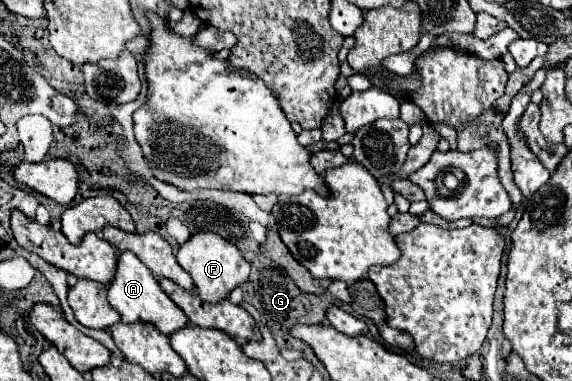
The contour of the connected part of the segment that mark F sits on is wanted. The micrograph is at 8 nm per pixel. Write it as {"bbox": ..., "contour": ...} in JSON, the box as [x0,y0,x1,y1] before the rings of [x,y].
{"bbox":[177,231,251,303],"contour":[[[211,231],[191,235],[189,241],[185,241],[179,247],[177,263],[193,277],[197,295],[209,303],[217,303],[217,301],[225,299],[235,287],[239,287],[241,283],[247,281],[249,271],[251,271],[251,265],[243,257],[243,253],[235,245],[231,245],[229,241],[225,241],[223,237],[219,237],[217,233],[211,233]]]}

